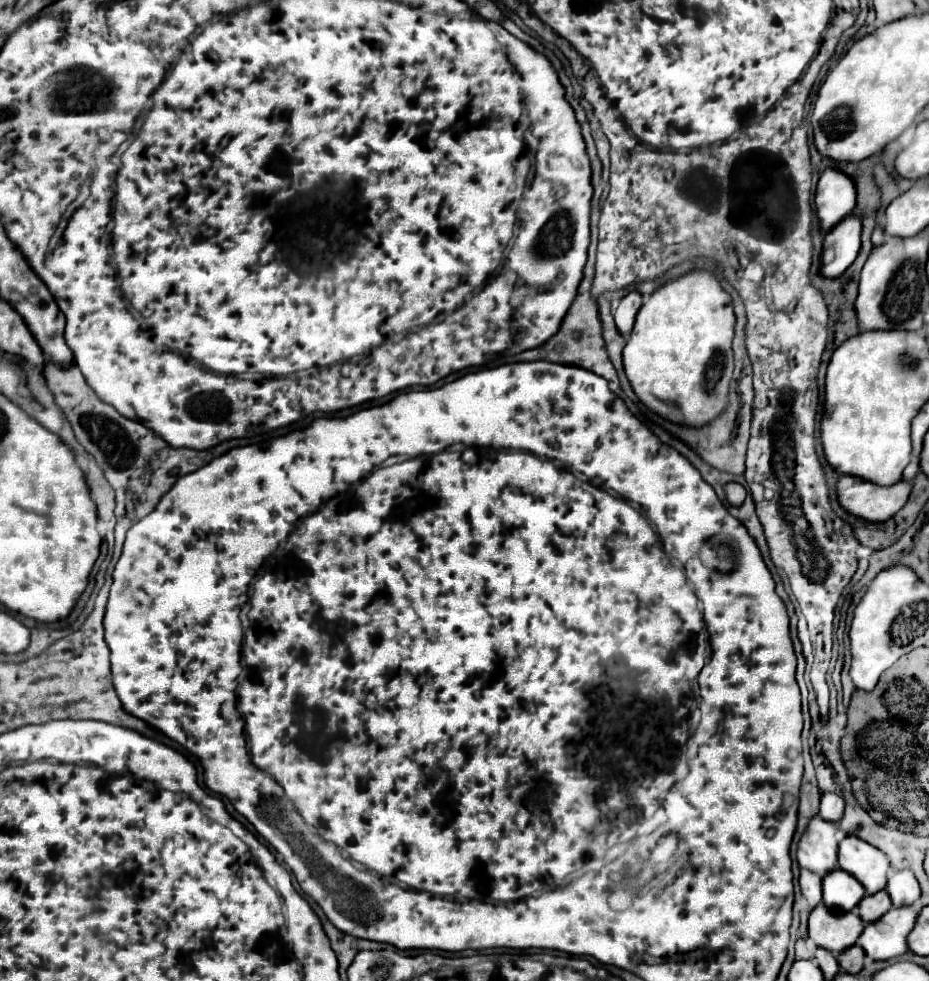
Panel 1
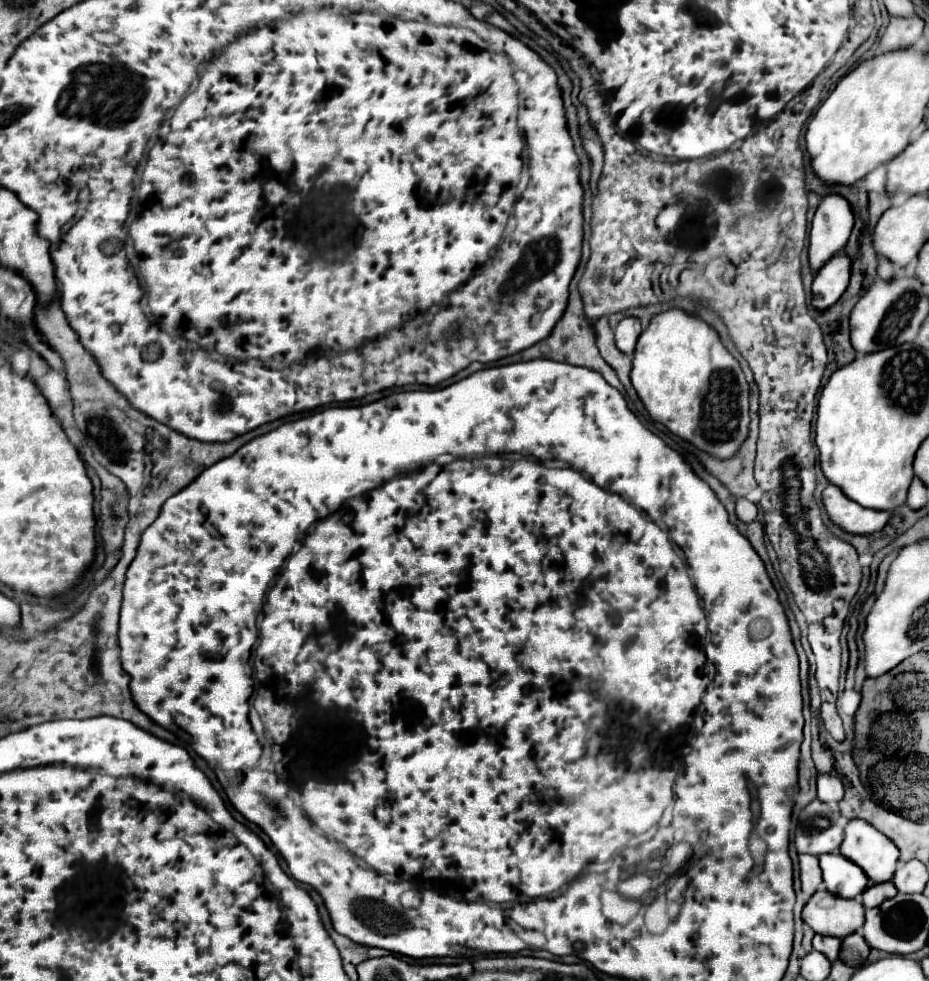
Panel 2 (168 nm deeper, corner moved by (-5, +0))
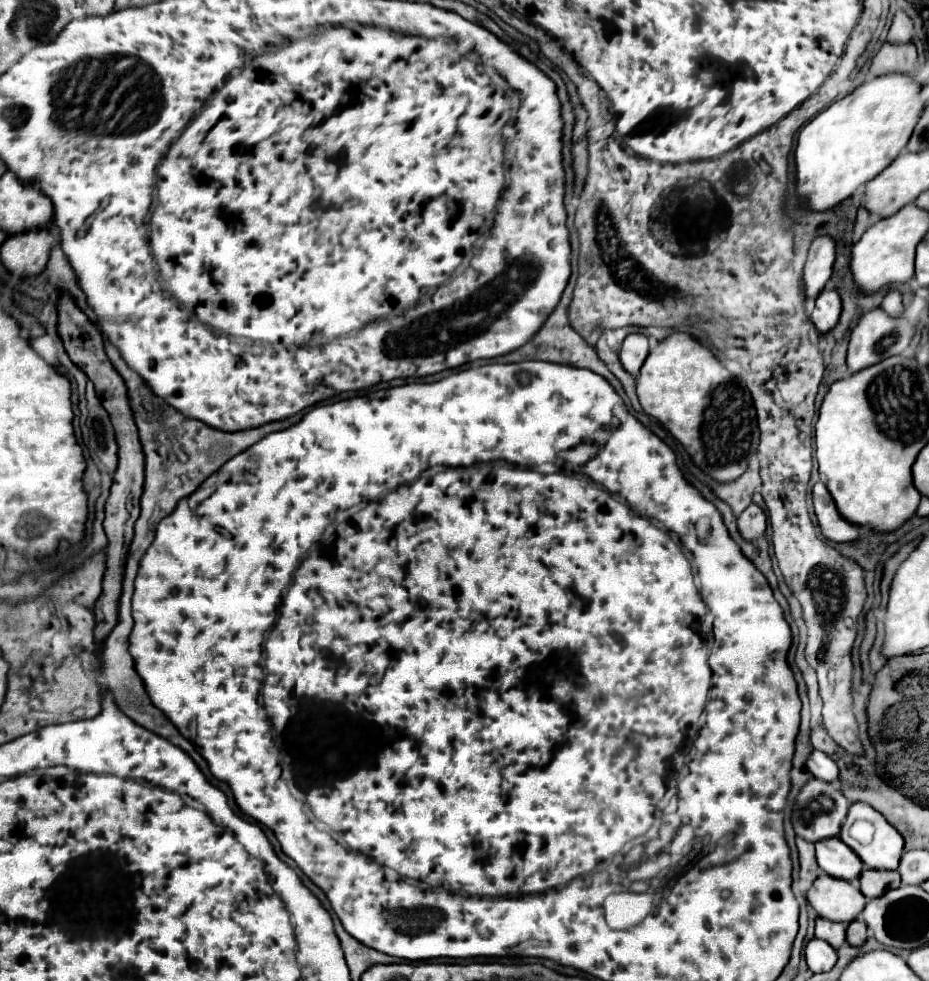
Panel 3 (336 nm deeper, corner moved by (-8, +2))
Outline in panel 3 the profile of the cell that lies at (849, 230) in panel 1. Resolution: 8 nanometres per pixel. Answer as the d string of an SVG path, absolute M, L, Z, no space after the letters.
M823 290L815 300L815 308L811 314L811 322L817 334L827 334L829 330L833 330L839 322L839 314L841 314L839 294L835 294L835 290Z

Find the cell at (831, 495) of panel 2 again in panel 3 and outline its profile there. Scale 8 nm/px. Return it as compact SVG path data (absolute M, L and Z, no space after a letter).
M817 482L811 488L813 496L813 510L817 516L817 524L821 528L821 534L831 540L831 542L851 542L859 536L859 526L849 524L847 520L841 518L841 514L835 508L835 502L831 494L827 492L823 482Z

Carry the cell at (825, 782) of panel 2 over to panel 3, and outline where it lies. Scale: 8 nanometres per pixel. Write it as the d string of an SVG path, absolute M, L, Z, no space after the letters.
M811 750L809 758L807 758L807 768L815 778L823 778L825 782L839 784L839 768L825 752Z

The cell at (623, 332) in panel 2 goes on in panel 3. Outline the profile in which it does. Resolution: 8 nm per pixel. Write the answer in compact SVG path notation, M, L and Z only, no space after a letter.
M629 334L619 350L619 360L631 376L639 374L647 356L649 356L649 340L643 334Z

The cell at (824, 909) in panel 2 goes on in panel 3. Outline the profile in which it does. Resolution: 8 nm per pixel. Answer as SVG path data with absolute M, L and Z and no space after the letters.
M821 874L813 882L813 886L807 890L807 900L821 918L843 924L853 922L867 902L857 884L831 878L827 874Z

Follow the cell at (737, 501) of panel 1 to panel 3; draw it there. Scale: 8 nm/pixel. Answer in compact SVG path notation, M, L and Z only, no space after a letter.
M751 504L737 518L737 528L745 540L757 540L767 530L767 516L759 506Z

